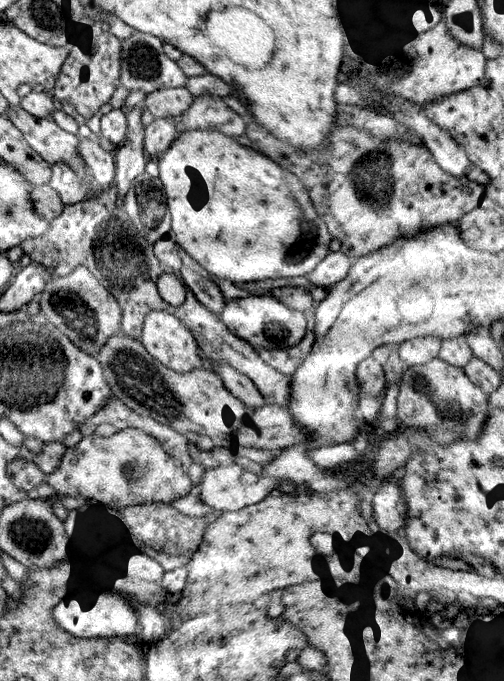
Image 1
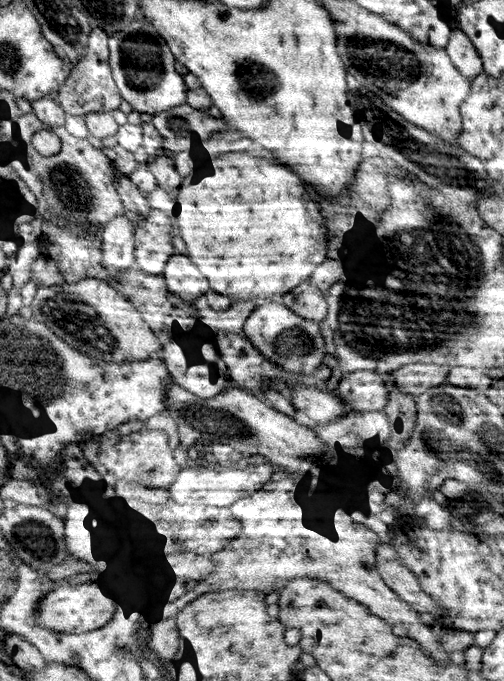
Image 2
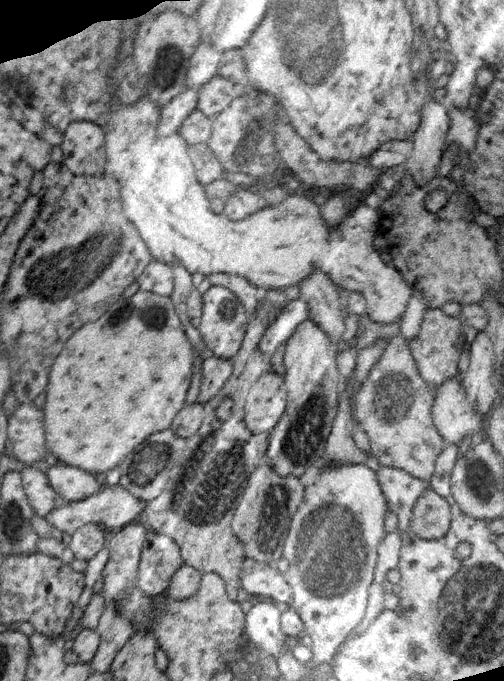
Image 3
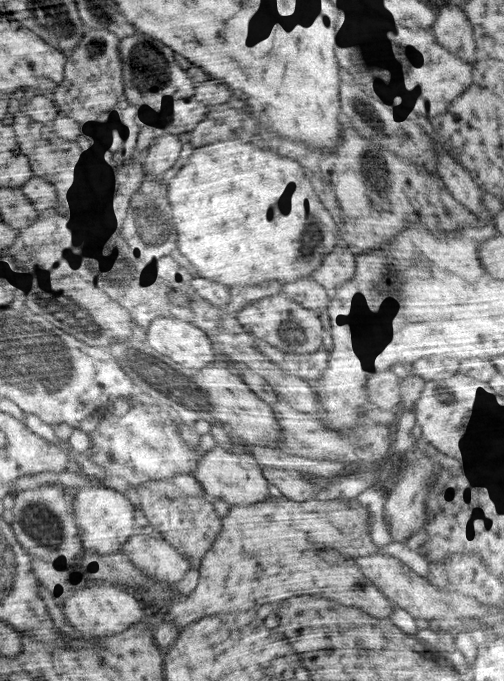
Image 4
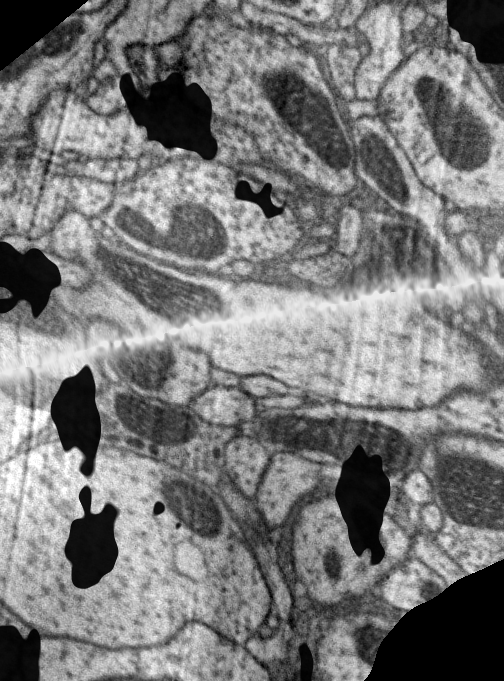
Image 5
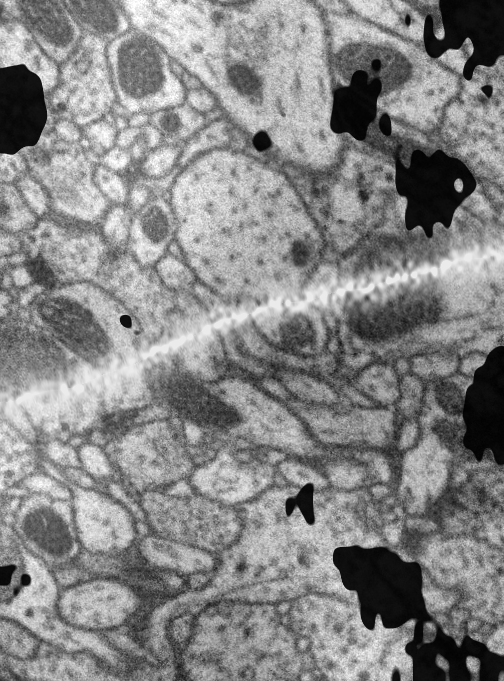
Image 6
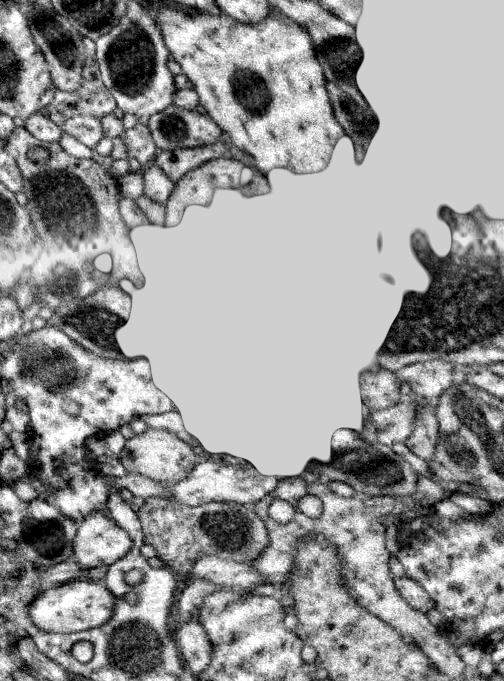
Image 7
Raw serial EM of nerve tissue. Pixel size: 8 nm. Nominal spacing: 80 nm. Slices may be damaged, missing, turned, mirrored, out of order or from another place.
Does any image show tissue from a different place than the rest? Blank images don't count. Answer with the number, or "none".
5

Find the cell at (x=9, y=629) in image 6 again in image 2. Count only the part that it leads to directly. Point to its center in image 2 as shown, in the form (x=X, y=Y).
(x=24, y=655)

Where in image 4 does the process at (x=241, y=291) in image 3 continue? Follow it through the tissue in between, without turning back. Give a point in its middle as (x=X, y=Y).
(x=310, y=368)

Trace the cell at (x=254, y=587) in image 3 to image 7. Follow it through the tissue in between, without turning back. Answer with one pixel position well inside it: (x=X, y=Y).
(x=2, y=321)

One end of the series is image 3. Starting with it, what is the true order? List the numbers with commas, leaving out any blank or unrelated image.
3, 1, 4, 6, 2, 7

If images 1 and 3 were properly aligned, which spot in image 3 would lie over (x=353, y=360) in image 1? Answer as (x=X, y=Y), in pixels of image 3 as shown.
(x=234, y=228)

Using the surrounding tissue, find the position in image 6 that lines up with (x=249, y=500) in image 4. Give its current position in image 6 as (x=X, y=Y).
(x=257, y=496)

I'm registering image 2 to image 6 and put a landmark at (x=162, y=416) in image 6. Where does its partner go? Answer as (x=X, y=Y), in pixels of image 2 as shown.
(x=154, y=423)

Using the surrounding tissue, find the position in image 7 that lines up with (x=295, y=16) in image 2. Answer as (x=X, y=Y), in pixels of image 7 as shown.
(x=280, y=24)

